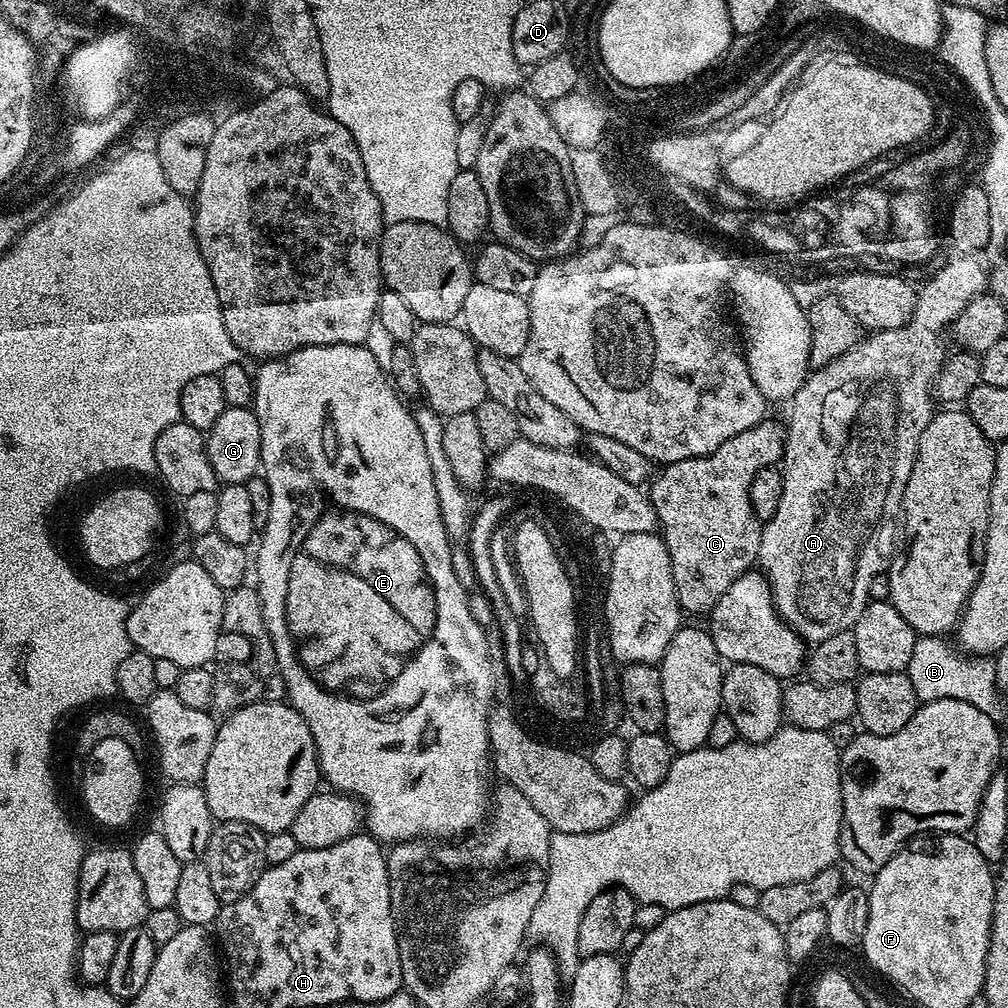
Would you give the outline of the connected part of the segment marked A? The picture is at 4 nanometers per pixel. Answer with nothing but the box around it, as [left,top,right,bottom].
[758,254,990,642]

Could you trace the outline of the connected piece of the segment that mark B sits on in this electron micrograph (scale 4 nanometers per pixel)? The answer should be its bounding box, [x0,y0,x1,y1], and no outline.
[906,636,1001,714]

